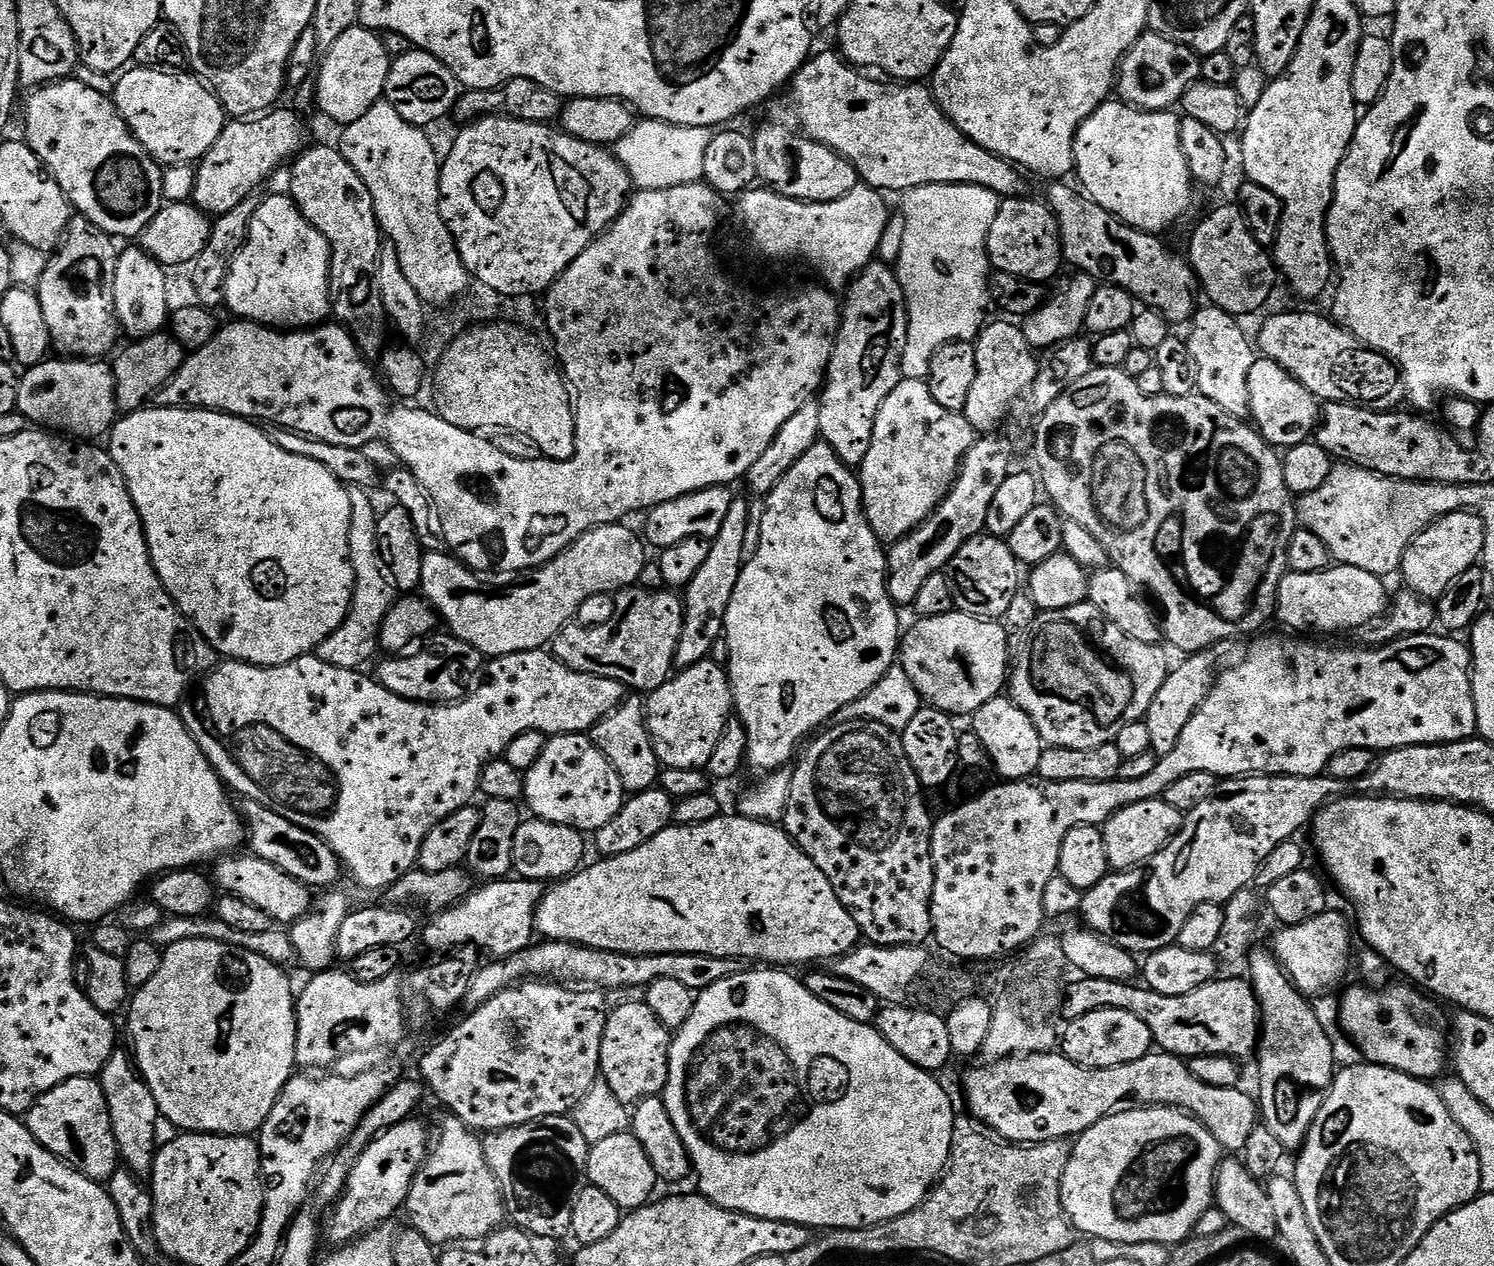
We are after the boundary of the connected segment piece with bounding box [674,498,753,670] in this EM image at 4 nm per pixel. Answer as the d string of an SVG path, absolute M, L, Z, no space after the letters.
M733 499L718 534L711 541L706 563L698 569L698 574L694 574L688 587L683 589L684 621L682 634L678 634L678 650L674 654L674 665L677 669L683 670L709 659L714 642L724 635L726 610L730 606L730 598L734 598L734 586L738 586L740 572L745 566L742 546L748 544L752 513L753 509L746 501Z

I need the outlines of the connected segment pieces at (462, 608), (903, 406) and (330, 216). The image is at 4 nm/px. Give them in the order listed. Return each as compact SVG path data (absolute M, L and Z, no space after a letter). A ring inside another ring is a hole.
M623 523L601 524L584 532L566 551L559 552L555 558L546 561L543 566L531 569L519 578L512 578L509 584L487 584L455 556L444 552L425 551L421 558L421 582L419 591L423 599L438 613L439 619L448 623L447 631L462 642L477 648L485 658L509 656L515 652L534 652L551 645L553 638L567 624L577 619L576 611L587 600L600 596L603 592L619 593L637 583L644 569L646 544L639 535L624 528Z
M901 379L900 384L890 390L890 398L882 402L882 410L878 410L878 418L874 422L870 451L858 469L864 517L881 542L888 546L895 544L903 536L909 536L925 518L935 512L956 481L961 460L977 439L978 433L970 426L964 413L951 412L938 406L925 381Z
M324 144L317 148L305 147L291 168L292 201L296 203L306 222L310 222L310 226L314 226L314 230L318 230L318 234L328 240L332 251L328 279L331 315L348 329L352 341L365 360L379 361L386 351L386 315L380 291L376 288L376 267L379 264L382 233L374 214L374 198L370 198L366 182L358 178L358 170L354 170L350 162L346 162L339 147L327 148Z

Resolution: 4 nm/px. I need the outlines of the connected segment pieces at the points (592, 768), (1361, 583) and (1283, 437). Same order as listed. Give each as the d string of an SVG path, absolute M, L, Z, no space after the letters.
M556 734L545 743L538 762L524 778L523 803L528 803L528 808L537 820L554 822L555 824L571 824L573 828L585 834L595 833L597 828L606 826L614 814L624 805L626 793L618 774L606 762L606 758L595 746L591 739L584 734Z
M1336 564L1335 566L1326 569L1324 572L1318 574L1298 574L1297 572L1289 571L1282 578L1282 582L1278 586L1278 594L1276 595L1276 610L1274 613L1275 619L1281 620L1288 628L1297 628L1297 633L1308 634L1304 632L1352 632L1355 628L1359 630L1367 629L1369 626L1376 623L1377 620L1381 619L1387 613L1390 607L1390 592L1388 596L1388 588L1381 577L1370 574L1370 570L1358 570L1358 566L1346 566L1345 564Z
M1258 358L1250 370L1250 420L1267 444L1277 450L1287 450L1309 443L1320 423L1321 401L1302 382L1282 370L1278 362Z

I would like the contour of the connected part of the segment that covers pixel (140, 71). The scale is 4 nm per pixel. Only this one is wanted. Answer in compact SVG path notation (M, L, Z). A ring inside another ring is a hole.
M133 67L115 81L114 103L122 119L128 123L132 135L138 142L142 142L142 146L161 166L200 161L208 153L210 146L218 142L218 134L222 134L226 123L224 107L215 92L203 80L184 70L161 72L159 68Z

